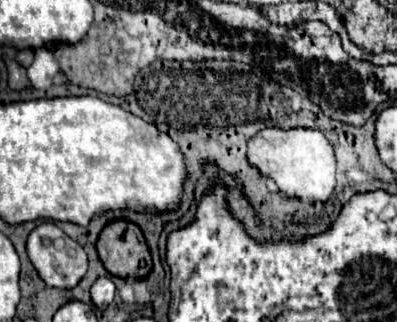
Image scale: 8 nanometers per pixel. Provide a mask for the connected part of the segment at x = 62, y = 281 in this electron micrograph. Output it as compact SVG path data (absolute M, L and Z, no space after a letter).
M43 222L37 228L33 228L27 240L27 254L29 254L31 264L37 268L39 276L49 286L55 286L55 288L73 288L87 272L85 250L73 238L65 236L65 232L53 222Z

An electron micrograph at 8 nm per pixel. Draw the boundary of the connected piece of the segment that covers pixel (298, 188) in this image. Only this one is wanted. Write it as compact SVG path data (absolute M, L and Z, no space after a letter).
M265 128L247 144L247 158L265 176L273 178L279 190L303 202L327 200L335 188L335 152L321 130L313 128Z

